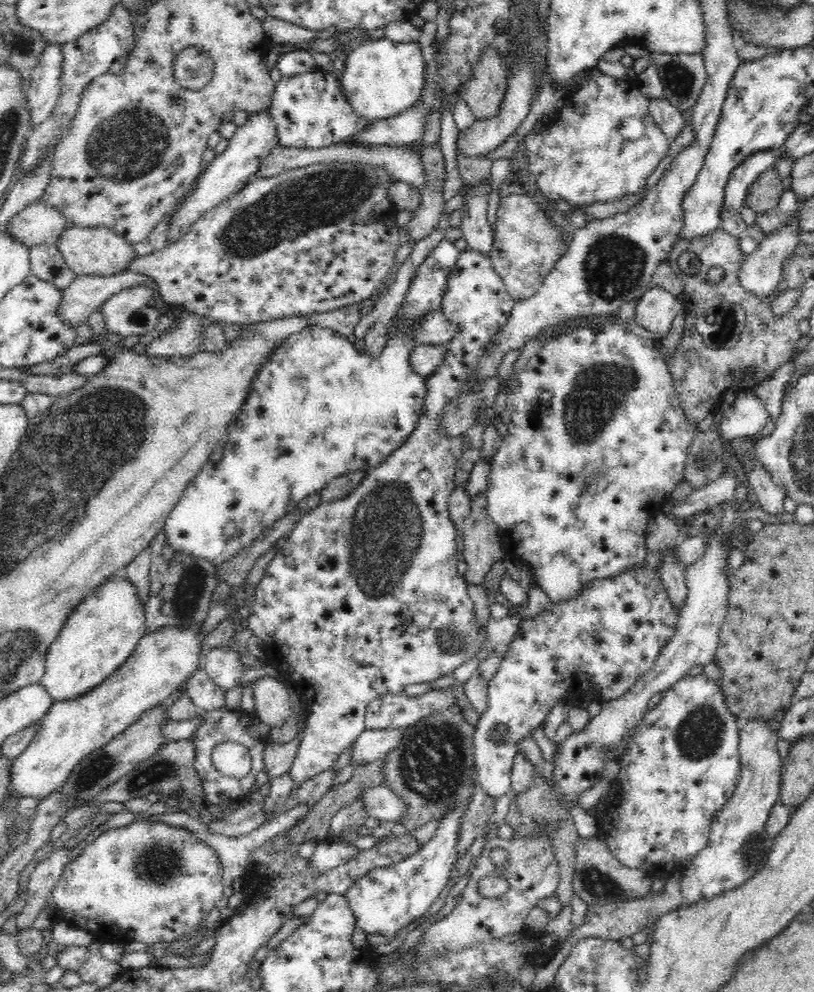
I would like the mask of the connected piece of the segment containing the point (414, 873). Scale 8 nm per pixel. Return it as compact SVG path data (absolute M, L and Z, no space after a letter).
M459 805L445 815L438 824L436 835L426 842L419 852L412 854L390 866L378 866L366 872L346 890L344 897L354 912L356 927L367 934L396 934L416 919L420 919L436 902L444 886L451 878L454 863L457 861L459 820L466 810L466 805Z

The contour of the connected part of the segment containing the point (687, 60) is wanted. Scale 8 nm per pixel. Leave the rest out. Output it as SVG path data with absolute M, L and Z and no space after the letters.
M650 51L648 56L650 56L650 62L655 63L660 80L664 85L664 98L669 100L672 106L678 110L693 109L703 92L706 78L708 78L702 53L672 56L671 54L658 54Z

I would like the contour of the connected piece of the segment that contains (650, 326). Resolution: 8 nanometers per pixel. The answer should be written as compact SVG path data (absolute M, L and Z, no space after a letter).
M652 285L638 300L634 321L636 325L656 336L667 335L672 328L674 318L682 308L683 305L678 296Z

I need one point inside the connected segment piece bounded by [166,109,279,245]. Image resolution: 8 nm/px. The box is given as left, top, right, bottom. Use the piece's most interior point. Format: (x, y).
(228, 172)

